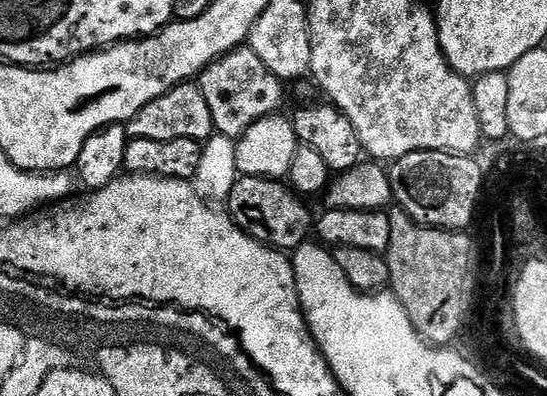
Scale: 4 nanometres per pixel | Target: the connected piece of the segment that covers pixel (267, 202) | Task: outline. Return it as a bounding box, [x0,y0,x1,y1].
[228,176,312,252]

